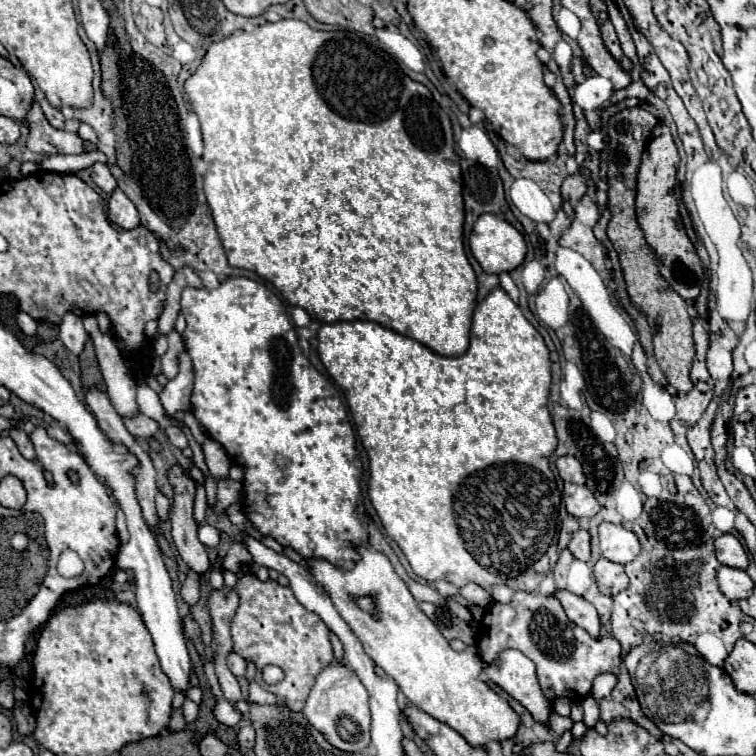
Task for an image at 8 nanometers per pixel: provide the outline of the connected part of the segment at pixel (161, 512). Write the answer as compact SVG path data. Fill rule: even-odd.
M158 494L158 496L156 496L156 514L158 514L160 522L168 520L168 512L170 512L170 502L168 502L168 498L166 498L164 494Z

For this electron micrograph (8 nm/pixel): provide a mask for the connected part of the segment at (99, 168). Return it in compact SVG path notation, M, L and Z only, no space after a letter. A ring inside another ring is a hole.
M96 162L92 168L94 168L94 172L92 172L92 180L94 180L94 184L96 184L96 186L98 186L102 192L112 194L112 190L116 188L116 180L112 178L110 170L106 168L106 164Z

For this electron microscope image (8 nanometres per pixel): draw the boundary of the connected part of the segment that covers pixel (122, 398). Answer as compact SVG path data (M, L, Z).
M84 314L82 316L84 328L90 334L94 348L96 348L96 358L98 358L98 366L102 370L106 388L108 388L108 396L112 400L112 406L116 408L116 412L120 416L132 416L138 412L136 406L136 382L132 378L132 374L128 372L124 358L120 354L120 350L116 348L114 340L110 334L100 334L98 326L96 326L96 318L92 314Z

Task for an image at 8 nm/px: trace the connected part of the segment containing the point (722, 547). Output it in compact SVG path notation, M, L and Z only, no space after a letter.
M722 534L714 540L716 546L716 558L720 564L730 566L730 568L740 568L746 570L748 566L748 554L744 552L740 540L732 534Z

